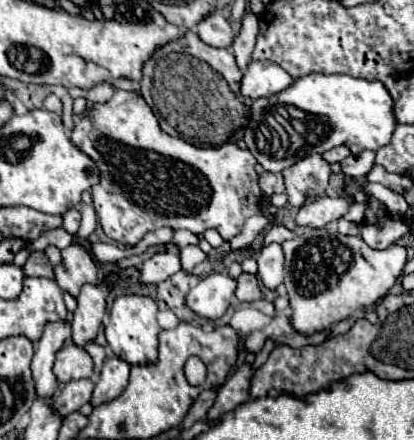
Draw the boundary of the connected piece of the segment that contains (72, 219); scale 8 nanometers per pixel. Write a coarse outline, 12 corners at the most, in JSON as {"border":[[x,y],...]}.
{"border":[[78,209],[62,215],[62,229],[74,235],[80,227]]}

